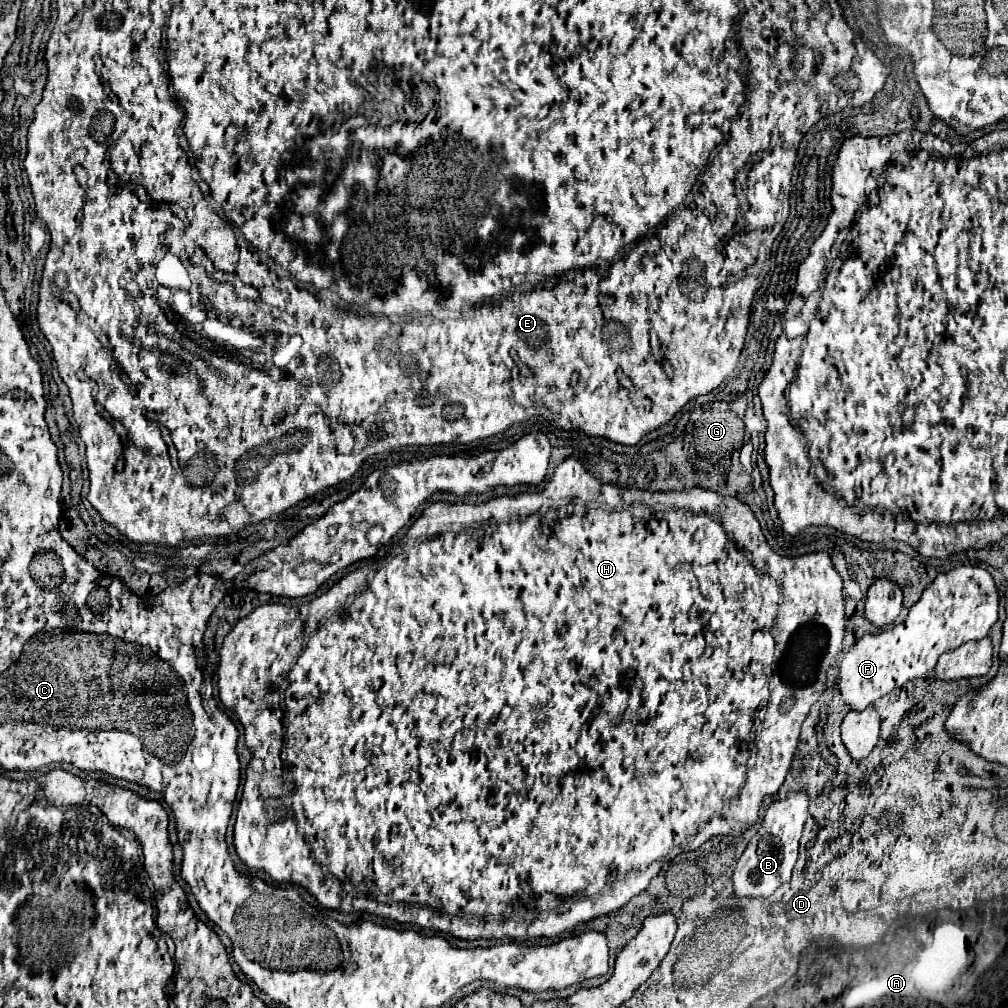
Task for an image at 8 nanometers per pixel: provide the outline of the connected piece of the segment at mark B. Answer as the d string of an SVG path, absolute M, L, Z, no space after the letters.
M806 789L790 791L784 799L768 805L758 835L750 839L732 875L734 893L738 897L770 897L782 883L790 881L790 871L798 857L798 843L808 817L808 807L810 797Z

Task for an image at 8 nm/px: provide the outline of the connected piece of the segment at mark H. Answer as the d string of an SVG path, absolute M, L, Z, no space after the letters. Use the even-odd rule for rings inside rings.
M568 457L568 459L564 459L564 461L562 461L562 463L560 463L560 465L558 465L558 467L556 467L556 471L554 471L554 475L552 475L552 479L550 479L550 481L548 481L548 483L546 483L546 487L544 487L544 489L542 489L542 491L538 491L538 493L520 493L520 495L512 495L512 497L510 497L510 495L504 495L504 497L494 497L494 499L490 499L490 501L486 501L486 503L482 503L482 505L466 505L466 503L432 503L432 505L428 505L428 507L426 507L426 509L424 509L424 513L422 513L422 515L420 515L420 517L418 517L418 519L416 519L416 521L414 521L414 525L412 525L412 527L410 527L410 529L408 529L408 533L406 533L406 535L408 535L408 547L402 547L402 545L400 545L400 541L392 541L392 543L390 543L390 547L388 547L388 549L386 549L386 553L388 553L388 555L384 555L384 557L382 557L382 559L380 559L380 561L374 561L374 563L368 563L368 565L362 565L362 567L358 567L358 569L354 569L354 571L350 571L350 573L348 573L348 575L346 575L346 577L342 577L342 579L340 579L340 581L338 581L338 583L334 583L334 585L332 585L332 587L330 587L330 589L328 589L328 591L326 591L326 593L322 593L322 595L320 595L320 597L316 597L316 599L312 599L312 601L310 601L310 603L308 603L308 605L304 605L304 607L288 607L288 605L280 605L280 603L266 603L266 605L260 605L260 607L256 607L256 609L254 609L254 611L252 611L252 613L250 613L250 615L248 615L248 617L244 617L244 619L240 619L240 621L238 621L238 623L236 623L236 625L234 625L234 627L232 627L232 631L230 631L230 633L228 633L228 635L226 635L226 639L224 639L224 645L222 645L222 649L220 649L220 663L218 663L218 689L220 689L220 699L222 699L222 703L224 703L224 705L226 705L226 707L230 707L230 709L232 709L232 711L234 711L234 713L236 713L236 715L238 715L238 719L240 719L240 723L242 723L242 727L244 727L244 739L246 739L246 747L248 747L248 749L250 749L250 751L252 751L252 759L250 759L250 765L248 765L248 769L246 769L246 783L244 783L244 791L242 791L242 799L240 799L240 803L238 803L238 813L236 813L236 823L234 823L234 849L236 849L236 853L238 853L238 857L240 857L240 859L242 859L242 863L244 863L244 865L246 865L246 867L248 867L248 869L250 869L250 871L262 871L262 873L266 873L266 875L268 875L268 877L272 877L272 879L274 879L274 881L276 881L276 883L294 883L294 885L300 885L300 887L304 887L304 889L306 889L306 891L308 891L308 893L312 893L312 895L314 895L314 897L316 897L316 899L318 899L318 901L320 901L320 905L322 905L322 907L328 907L328 909L338 909L338 911L344 911L344 913L356 913L356 911L368 911L368 913L374 913L374 915L382 915L382 917L392 917L392 919L394 919L394 921L398 921L398 923L414 923L414 925L420 925L420 927L426 927L426 929L434 929L434 931L440 931L440 933L450 933L450 935L454 935L454 937L458 937L458 939L478 939L478 937L482 937L482 939L504 939L504 937L510 937L510 939L522 939L522 941L524 941L524 939L534 939L534 937L558 937L558 935L560 935L560 933L564 933L564 931L572 931L572 929L574 929L574 927L576 927L576 925L580 925L580 923L586 923L586 921L590 921L590 919L594 919L594 917L600 917L600 915L608 915L608 913L614 913L614 911L618 911L618 909L620 909L620 907L622 907L622 905L626 905L626 903L628 903L628 901L630 901L630 899L632 899L632 897L636 897L636 895L638 895L638 893L640 893L640 891L644 891L644 889L646 889L646 887L648 887L648 883L650 883L650 879L652 879L652 877L654 877L654 875L658 875L658 871L660 871L660 869L662 869L662 865L664 865L664 863L666 863L666 861L670 861L670 859L674 859L674 857L676 857L676 855L680 855L680 853L684 853L684 851L694 851L694 849L698 849L698 847L700 847L700 845L702 845L702 843L706 843L706 841L708 841L708 839L710 839L710 837L714 837L714 835L742 835L742 833L744 833L744 831L748 831L748 829L750 829L750 827L752 827L752 825L754 825L754 823L756 823L756 819L758 819L758 809L760 809L760 803L762 803L762 801L764 801L764 797L766 797L766 795L776 795L776 791L778 791L778 789L780 789L780 785L782 785L782 781L784 781L784 777L786 777L786 773L788 773L788 767L790 767L790 761L792 761L792 757L794 757L794 753L796 753L796 745L798 745L798 735L800 735L800 725L802 725L802 721L804 721L804 717L806 717L806 715L808 715L808 711L810 711L810 707L812 707L812 705L814 705L814 703L816 703L816 699L818 699L818 697L820 697L820 693L822 693L822 687L824 687L824 683L826 683L826 675L828 675L828 671L830 671L830 669L832 669L832 667L834 667L834 665L836 665L836 659L838 659L838 655L840 655L840 651L842 651L842 639L844 639L844 595L842 595L842 577L840 577L840 575L838 575L838 571L836 571L836 569L834 569L834 563L832 563L832 559L830 559L830 555L828 555L828 553L806 553L806 555L800 555L800 557L782 557L782 555L776 555L776 553L774 553L774 551L772 551L772 547L770 547L770 545L768 545L768 543L766 543L766 537L764 537L764 533L762 533L762 531L760 531L760 525L758 525L758 521L756 521L756 517L754 517L754 513L752 513L752 509L750 509L750 507L748 507L748 505L746 505L746 503L742 503L742 501L738 501L738 499L736 499L736 497L724 497L724 495L718 495L718 493L714 493L714 491L708 491L708 489L702 489L702 487L694 487L694 489L690 489L690 491L682 491L682 493L678 493L678 491L668 491L668 493L652 493L652 491L640 491L640 489L624 489L624 487L618 487L618 485L608 485L608 483L600 483L600 481L598 481L598 479L596 479L596 477L594 477L594 475L592 475L592 473L588 473L588 471L586 471L586 469L584 469L584 467L582 467L582 465L580 465L580 461L576 461L576 459L574 459L574 457ZM594 491L620 491L620 501L628 501L628 507L622 507L622 509L608 509L608 507L606 507L606 505L602 505L602 503L600 503L600 505L598 505L598 503L590 503L590 501L598 501L598 499L596 499L596 493L594 493ZM630 511L674 511L674 515L646 515L646 519L642 519L642 515L630 515ZM282 689L284 689L284 693L283 693L283 700L284 700L284 704L285 704L285 707L286 707L286 710L285 710L285 720L286 720L286 767L288 767L288 779L290 779L290 783L288 783L288 791L289 791L289 795L290 795L290 797L291 797L291 798L292 798L292 805L291 805L291 810L292 810L292 811L290 811L290 803L288 803L288 799L286 799L286 797L284 797L284 781L282 781L282 759L280 759L280 749L282 749L282 733L284 733L284 709L282 709ZM318 852L319 852L319 853L321 853L321 852L322 852L322 853L324 853L324 861L325 861L325 858L326 858L326 863L317 863L317 861L315 861L315 854L316 854L316 853L318 853Z

